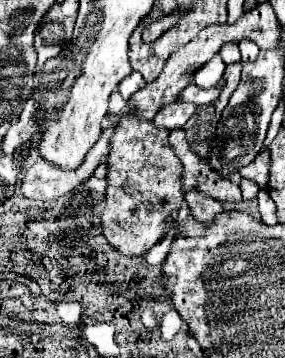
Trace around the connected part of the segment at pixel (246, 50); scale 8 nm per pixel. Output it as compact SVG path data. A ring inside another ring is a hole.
M243 40L243 42L239 44L239 48L241 48L241 56L243 56L243 62L253 62L253 60L257 58L257 52L259 52L259 48L257 48L257 44L255 44L255 42Z

